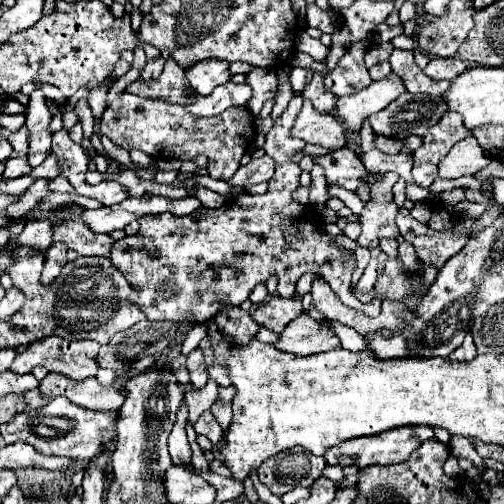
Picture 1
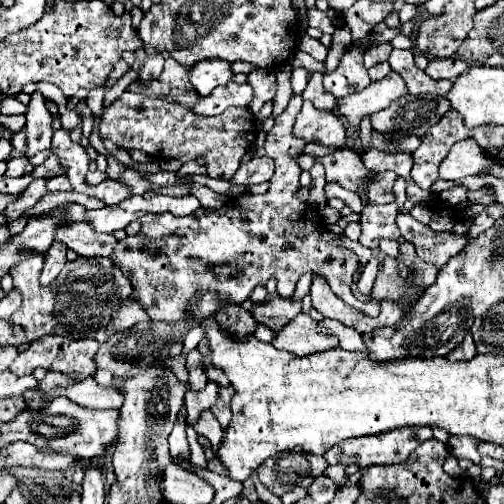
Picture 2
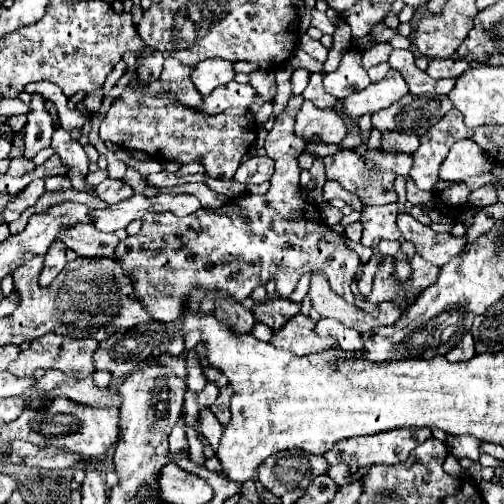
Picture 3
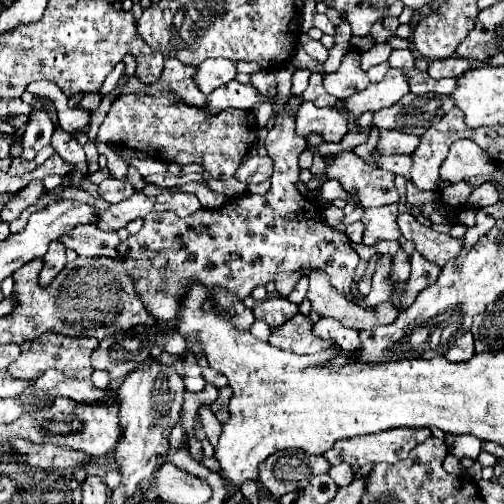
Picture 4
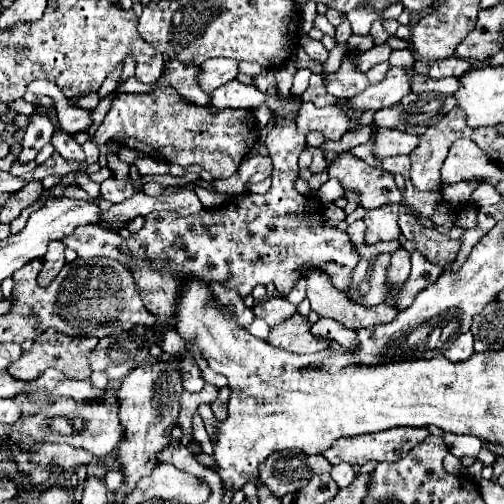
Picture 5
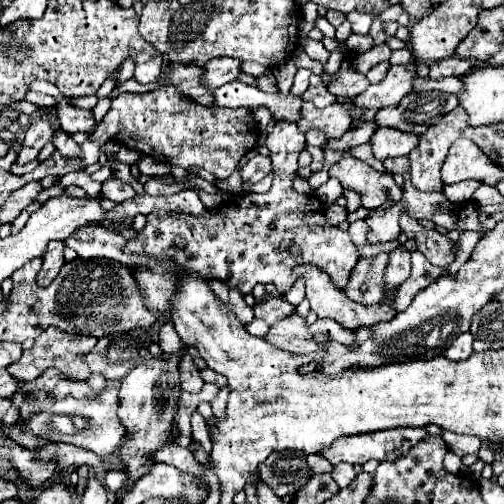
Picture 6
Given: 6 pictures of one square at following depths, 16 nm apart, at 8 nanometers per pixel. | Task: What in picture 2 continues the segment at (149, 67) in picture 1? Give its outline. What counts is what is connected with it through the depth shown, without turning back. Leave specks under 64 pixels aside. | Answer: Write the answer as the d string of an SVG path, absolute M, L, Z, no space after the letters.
M160 54L156 56L146 56L144 64L140 66L140 80L142 82L152 82L160 76L162 72L162 66L164 66L164 58Z

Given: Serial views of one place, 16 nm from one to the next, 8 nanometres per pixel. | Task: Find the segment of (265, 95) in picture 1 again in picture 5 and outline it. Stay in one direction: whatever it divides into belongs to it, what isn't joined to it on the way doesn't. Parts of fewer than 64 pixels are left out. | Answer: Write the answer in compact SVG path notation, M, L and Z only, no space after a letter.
M270 70L264 72L264 74L260 74L260 76L256 76L256 78L254 78L254 86L256 86L260 92L268 92L268 94L278 92L278 88L276 88L276 78L274 78L274 74L272 74Z

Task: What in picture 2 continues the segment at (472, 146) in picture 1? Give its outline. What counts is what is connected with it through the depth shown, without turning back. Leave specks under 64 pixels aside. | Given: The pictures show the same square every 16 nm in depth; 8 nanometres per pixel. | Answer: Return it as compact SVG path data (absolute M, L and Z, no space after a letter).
M460 140L449 151L439 166L439 177L442 180L460 180L466 176L482 174L490 168L492 158L484 154L484 150L472 140Z

